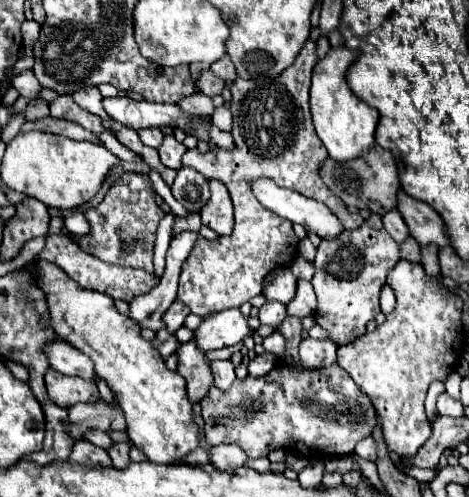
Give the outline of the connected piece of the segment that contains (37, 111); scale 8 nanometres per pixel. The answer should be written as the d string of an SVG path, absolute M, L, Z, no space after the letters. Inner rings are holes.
M41 98L29 102L27 110L25 110L25 120L39 120L39 118L45 118L49 116L49 104Z

